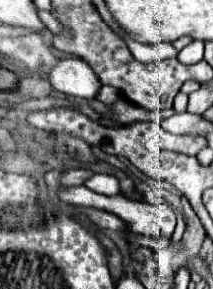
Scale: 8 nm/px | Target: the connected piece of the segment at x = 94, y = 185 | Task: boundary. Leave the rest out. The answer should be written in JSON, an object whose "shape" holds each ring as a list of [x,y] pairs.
{"shape":[[[93,174],[85,186],[93,192],[99,192],[99,194],[107,194],[107,196],[115,196],[115,194],[121,194],[121,188],[119,188],[119,180],[115,176],[109,176],[109,174]]]}

